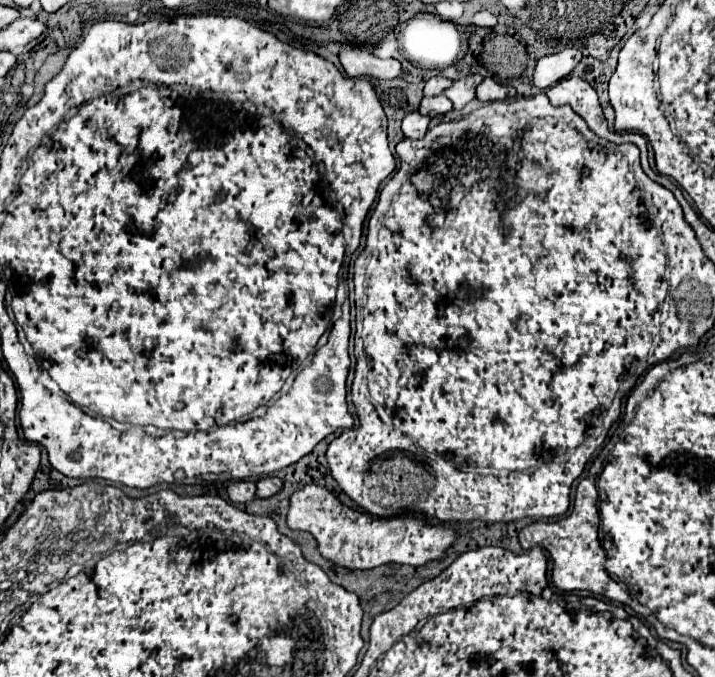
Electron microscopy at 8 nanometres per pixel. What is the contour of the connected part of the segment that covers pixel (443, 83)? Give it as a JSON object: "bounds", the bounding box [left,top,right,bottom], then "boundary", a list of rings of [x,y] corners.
{"bounds":[424,75,452,95],"boundary":[[[434,75],[434,77],[430,77],[430,79],[426,81],[426,85],[424,85],[424,95],[440,95],[448,85],[452,85],[450,79],[446,79],[446,77],[442,77],[442,75]]]}

